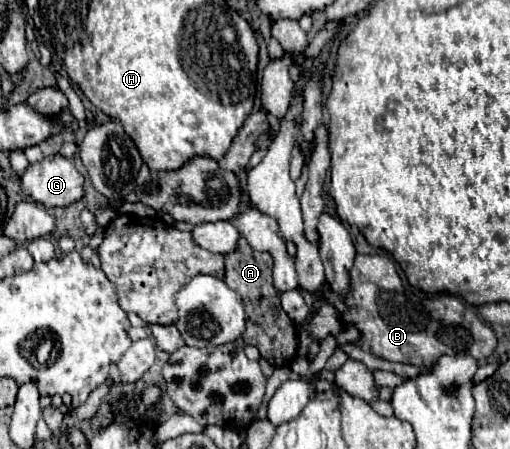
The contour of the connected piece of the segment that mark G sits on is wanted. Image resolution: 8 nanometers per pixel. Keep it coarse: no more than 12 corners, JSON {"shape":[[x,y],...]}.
{"shape":[[63,155],[43,157],[19,177],[45,207],[83,197],[83,177]]}

